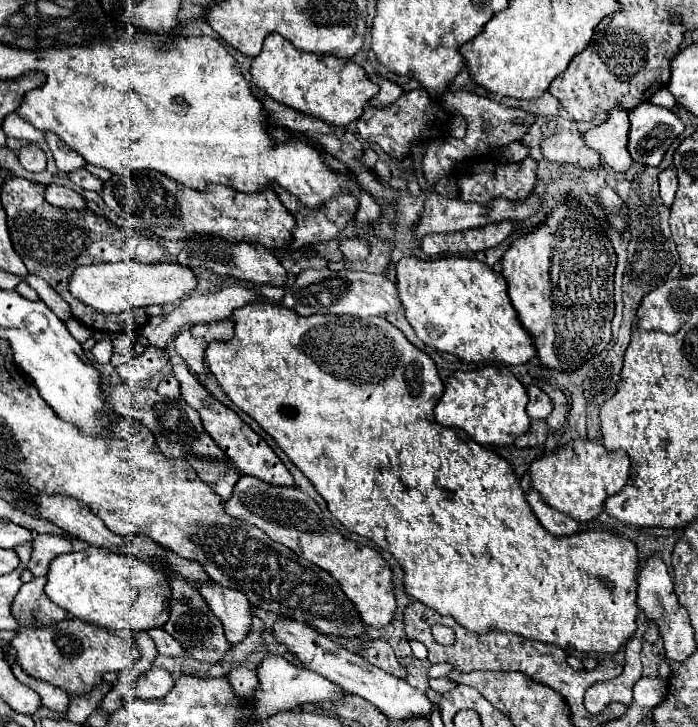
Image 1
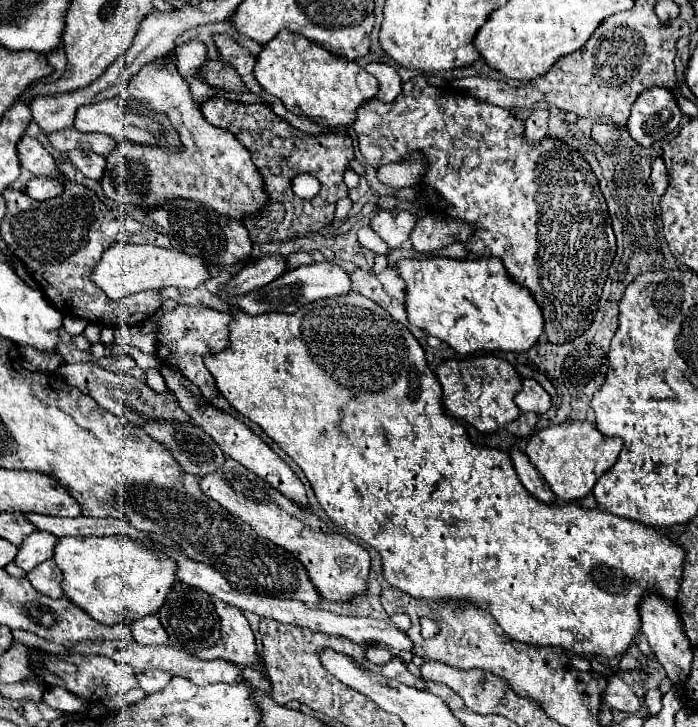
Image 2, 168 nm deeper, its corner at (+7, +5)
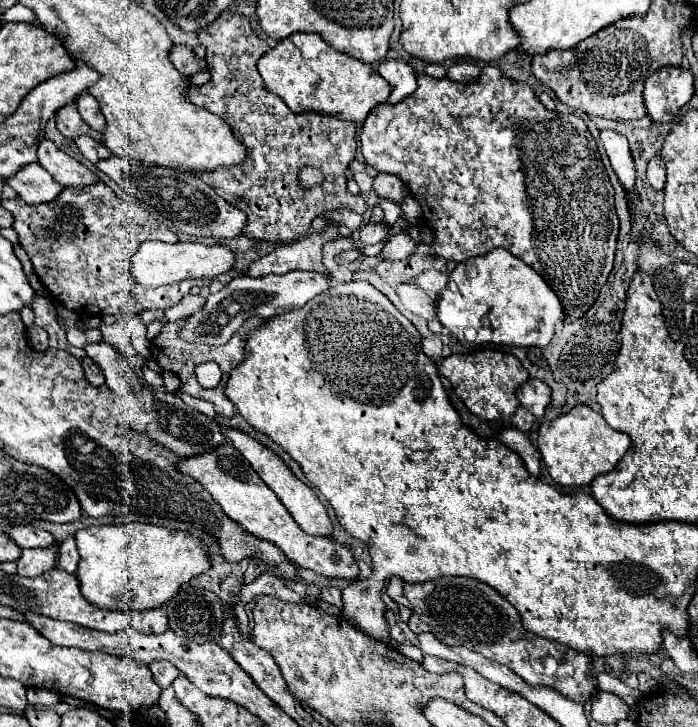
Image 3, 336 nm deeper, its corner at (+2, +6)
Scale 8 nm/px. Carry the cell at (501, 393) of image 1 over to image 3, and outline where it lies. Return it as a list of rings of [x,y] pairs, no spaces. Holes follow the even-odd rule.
[[[483,349],[465,355],[449,355],[443,359],[439,371],[445,379],[449,379],[453,391],[463,397],[467,409],[485,421],[499,421],[511,417],[519,407],[515,389],[529,379],[529,373],[525,371],[525,367],[521,367],[517,357],[495,349]]]

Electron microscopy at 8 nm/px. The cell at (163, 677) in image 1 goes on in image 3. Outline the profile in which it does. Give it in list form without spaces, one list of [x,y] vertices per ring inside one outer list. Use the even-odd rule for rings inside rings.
[[[153,661],[149,669],[153,673],[153,681],[157,681],[161,689],[167,689],[179,675],[179,669],[173,667],[169,661]]]

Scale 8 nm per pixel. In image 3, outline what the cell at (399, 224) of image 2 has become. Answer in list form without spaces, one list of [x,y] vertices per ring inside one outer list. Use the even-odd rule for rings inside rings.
[[[371,221],[371,223],[367,223],[367,225],[361,227],[359,239],[361,239],[363,245],[377,245],[377,243],[381,243],[381,241],[389,235],[391,227],[393,227],[393,225],[387,225],[385,221],[383,221],[383,223],[373,223],[373,221]]]

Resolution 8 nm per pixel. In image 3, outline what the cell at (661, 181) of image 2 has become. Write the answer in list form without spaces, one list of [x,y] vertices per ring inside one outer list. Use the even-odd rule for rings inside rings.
[[[653,157],[647,165],[647,179],[651,183],[653,189],[663,191],[665,181],[667,181],[667,173],[665,173],[665,161],[661,157]]]

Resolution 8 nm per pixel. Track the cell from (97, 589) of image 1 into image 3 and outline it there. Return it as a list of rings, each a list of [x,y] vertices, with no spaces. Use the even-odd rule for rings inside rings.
[[[151,523],[93,525],[75,533],[81,555],[77,581],[83,597],[99,609],[143,611],[163,607],[183,583],[209,569],[205,547],[195,535]]]

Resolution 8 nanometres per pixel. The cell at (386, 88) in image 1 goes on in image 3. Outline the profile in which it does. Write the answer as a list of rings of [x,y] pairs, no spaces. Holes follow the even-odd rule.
[[[387,59],[379,65],[377,73],[391,85],[391,95],[387,99],[389,103],[399,103],[417,89],[415,73],[413,73],[411,65],[405,61]]]

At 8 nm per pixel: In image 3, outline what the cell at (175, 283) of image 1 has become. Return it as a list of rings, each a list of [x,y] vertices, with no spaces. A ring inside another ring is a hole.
[[[145,241],[137,253],[131,257],[131,275],[135,283],[143,287],[161,287],[167,283],[177,283],[187,277],[193,279],[215,279],[221,273],[227,273],[233,267],[235,255],[223,245],[205,247],[199,243],[163,243],[163,241]]]

